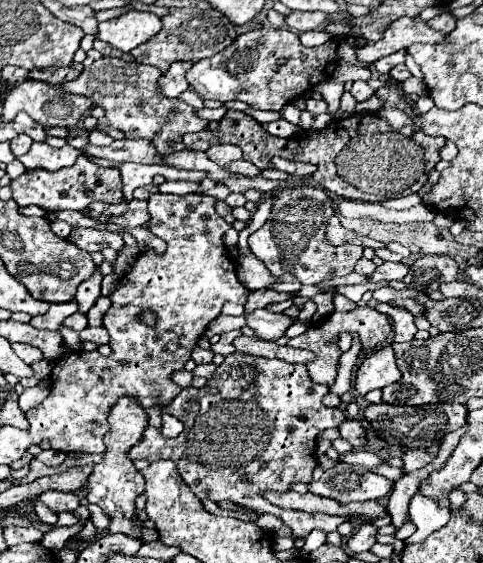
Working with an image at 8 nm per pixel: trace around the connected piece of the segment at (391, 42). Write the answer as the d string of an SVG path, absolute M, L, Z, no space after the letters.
M399 18L385 30L381 40L357 48L357 58L361 64L373 64L379 58L389 56L397 50L409 48L415 42L439 44L443 40L445 40L445 34L429 28L427 22L419 18Z

